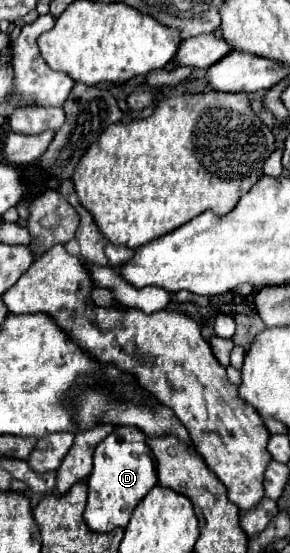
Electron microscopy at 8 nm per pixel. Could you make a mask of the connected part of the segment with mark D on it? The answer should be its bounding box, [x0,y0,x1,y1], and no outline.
[84,426,158,534]

